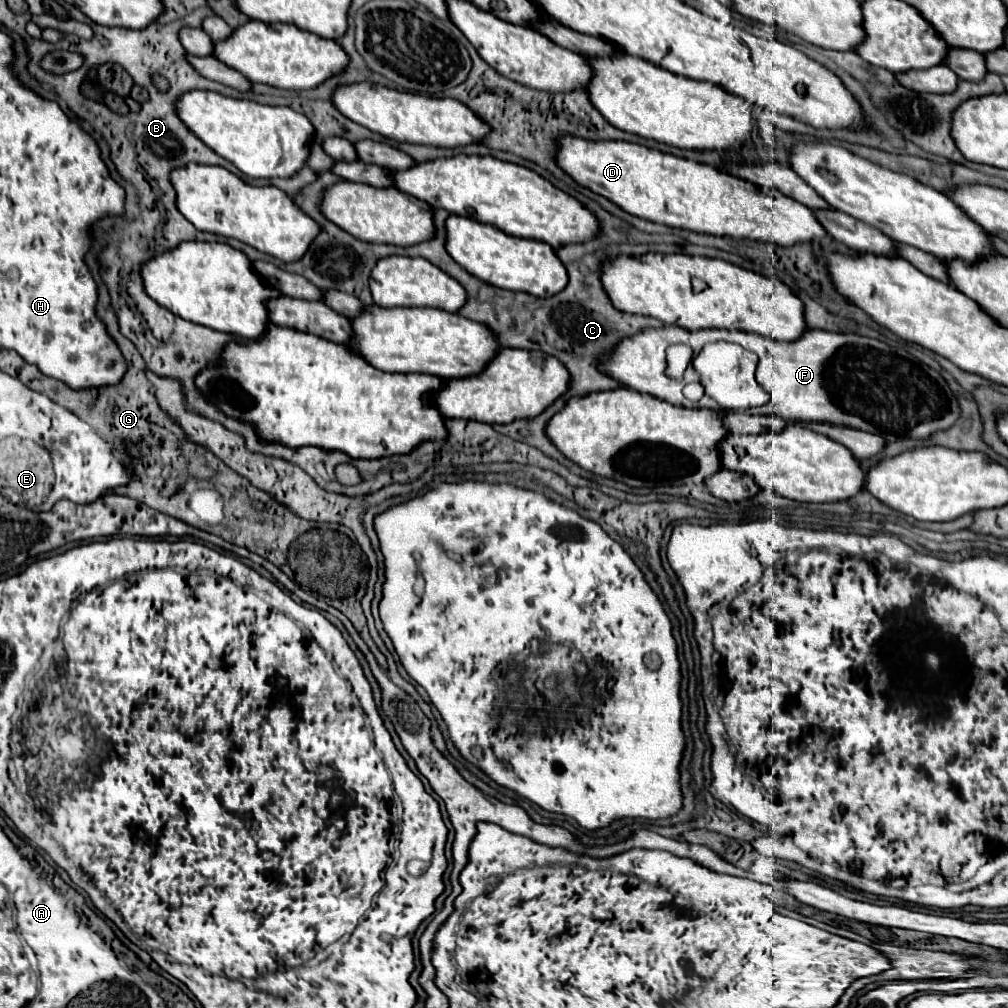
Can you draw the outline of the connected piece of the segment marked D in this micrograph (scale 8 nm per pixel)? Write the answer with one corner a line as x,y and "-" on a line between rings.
561,137
559,157
555,161
559,161
559,169
577,185
653,223
695,233
773,241
777,245
811,243
827,235
809,207
785,197
777,189
761,189
711,165
687,161
637,143

